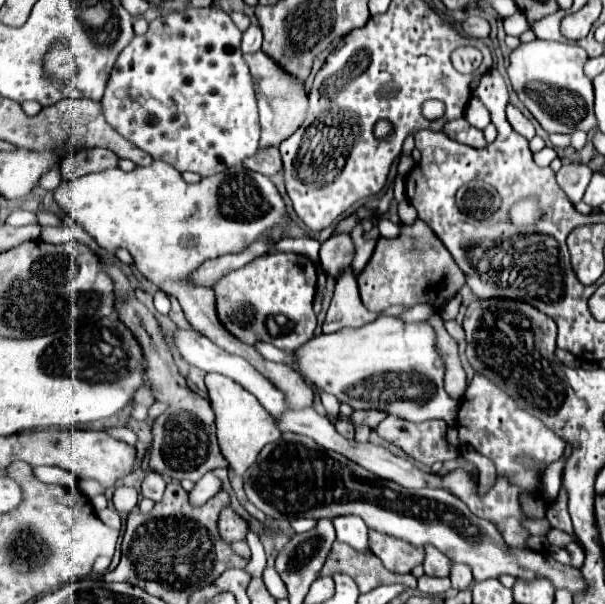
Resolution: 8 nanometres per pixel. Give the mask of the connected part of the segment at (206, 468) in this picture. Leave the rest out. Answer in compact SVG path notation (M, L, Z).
M129 294L129 300L125 304L119 304L117 300L117 308L119 308L119 320L133 332L133 336L137 338L141 350L143 350L143 356L145 356L145 386L151 390L153 398L155 400L161 400L161 402L167 402L167 410L155 418L153 422L153 428L151 428L151 434L153 434L153 444L151 444L151 452L149 452L149 464L155 472L159 472L161 476L165 478L175 478L175 480L191 480L191 482L197 482L203 474L207 472L213 472L217 468L227 468L227 462L225 462L225 456L221 454L219 450L219 444L217 444L217 434L215 434L215 414L213 414L213 408L209 404L209 400L201 398L199 394L195 394L185 378L179 374L175 362L173 362L173 356L171 356L171 350L169 350L169 344L167 340L161 336L161 328L155 320L155 316L133 296Z

